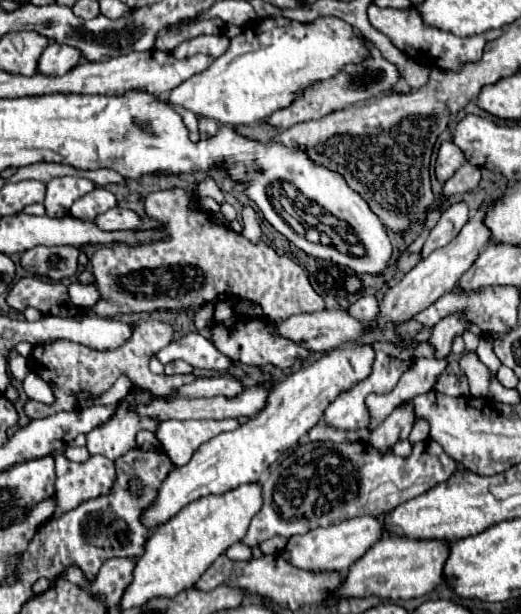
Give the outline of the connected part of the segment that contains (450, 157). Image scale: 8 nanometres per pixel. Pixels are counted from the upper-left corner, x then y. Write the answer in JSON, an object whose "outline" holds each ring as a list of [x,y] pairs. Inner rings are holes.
{"outline":[[[443,141],[437,153],[437,163],[435,163],[435,177],[439,183],[445,183],[461,165],[465,163],[465,155],[453,141]]]}

